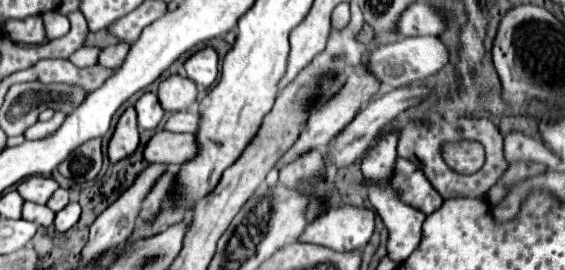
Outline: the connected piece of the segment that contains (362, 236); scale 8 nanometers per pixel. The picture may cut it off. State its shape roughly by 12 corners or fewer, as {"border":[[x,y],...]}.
{"border":[[350,205],[314,219],[300,241],[332,251],[370,243],[374,211]]}

